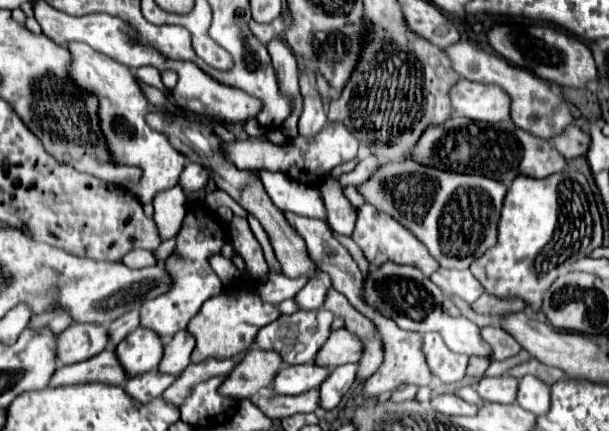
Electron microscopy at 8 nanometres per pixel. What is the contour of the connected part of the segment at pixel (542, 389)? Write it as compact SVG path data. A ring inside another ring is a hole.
M525 375L523 379L519 379L517 403L535 415L545 415L551 405L549 403L549 385L533 375Z

